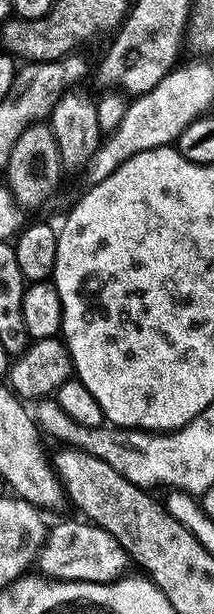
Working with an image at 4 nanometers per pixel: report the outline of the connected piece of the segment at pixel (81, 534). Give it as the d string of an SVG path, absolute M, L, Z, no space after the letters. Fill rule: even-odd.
M85 519L62 520L58 525L51 527L46 534L46 540L38 551L36 568L39 568L43 577L54 582L79 580L93 584L108 584L117 580L127 571L128 557L124 546L108 534L100 526L91 524ZM123 571L123 572L122 572Z

